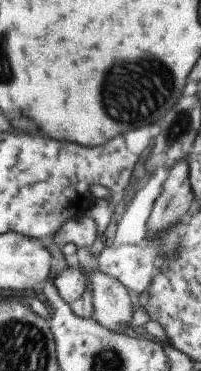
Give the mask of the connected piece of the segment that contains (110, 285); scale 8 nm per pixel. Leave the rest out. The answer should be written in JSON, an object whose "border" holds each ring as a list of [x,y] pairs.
{"border":[[[97,269],[90,271],[88,276],[92,288],[92,306],[88,318],[106,328],[108,333],[133,335],[128,327],[132,320],[132,305],[124,286]]]}

